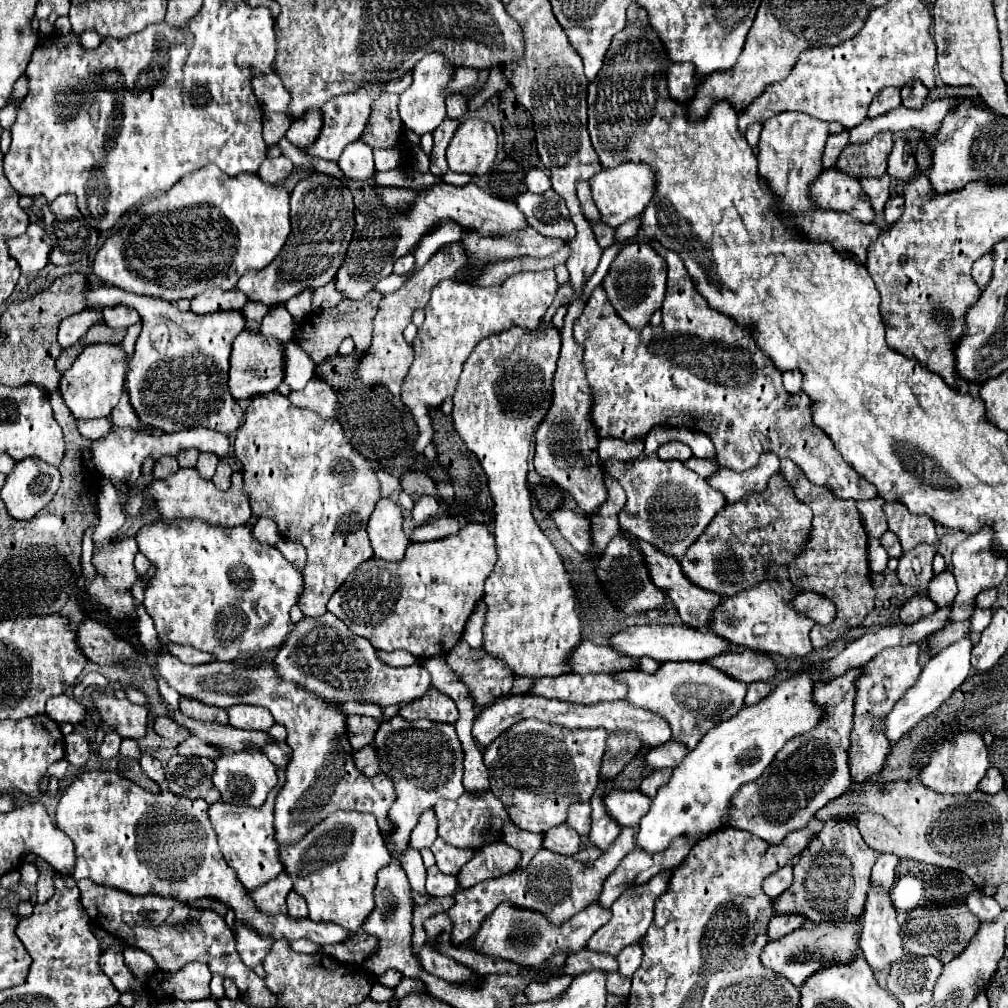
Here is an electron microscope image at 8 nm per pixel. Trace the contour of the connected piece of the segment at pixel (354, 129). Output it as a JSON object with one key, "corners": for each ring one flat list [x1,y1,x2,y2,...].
{"corners":[[408,71,402,79,392,79,392,81,370,81,364,87,358,87,354,93,344,93,340,97,332,97,332,101,328,101,328,105,324,105,322,115,324,115,324,125,322,125,322,133,316,139,316,145,312,145,310,151,306,151,310,157,320,157,326,161,338,161,340,153,344,151,344,147,356,139,360,139,364,125,368,121,372,103,376,97,384,95,384,93,394,93,400,95,404,93,408,87,412,85,412,71]]}

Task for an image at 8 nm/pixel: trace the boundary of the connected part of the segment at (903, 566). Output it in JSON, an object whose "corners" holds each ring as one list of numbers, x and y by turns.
{"corners":[[920,543,914,549,906,551,900,559,898,559,898,579,906,585,916,587,918,593,924,593,928,587,928,581,932,579,934,571,932,571,932,559,936,555,934,545,928,543]]}

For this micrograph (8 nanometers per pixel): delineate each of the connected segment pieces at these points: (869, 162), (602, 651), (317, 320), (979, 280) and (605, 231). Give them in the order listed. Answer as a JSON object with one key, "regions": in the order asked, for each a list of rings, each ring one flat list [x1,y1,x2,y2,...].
{"regions":[[[880,133,860,145,846,145,836,161,836,169,850,177,882,177,888,169,892,133]],[[582,641,572,649,568,657,568,665,572,673,588,675,588,673,616,673,616,669,638,669,638,659,618,655,608,647,598,647,590,641]],[[370,291,364,301,360,299,344,299,338,307,334,309,326,309,320,313,312,313,308,315,302,325,300,325,300,333,298,333,298,341,300,347,312,357,312,361,316,365,320,365,322,361,326,361,328,357,334,357,338,353,338,345,342,343,344,337,352,337,356,343,356,349,360,353,364,353,364,349,368,349,370,341,372,341,372,319,378,311,382,295,376,291]],[[984,255,980,261,976,261,972,267,972,277,974,277,974,283,980,289,984,289,988,285,988,279,992,277,992,257]],[[598,223,598,225,592,225,592,229,594,229,594,235,596,235,602,249,606,249,606,247,610,247,614,243,614,239,616,239,616,229,614,227]]]}

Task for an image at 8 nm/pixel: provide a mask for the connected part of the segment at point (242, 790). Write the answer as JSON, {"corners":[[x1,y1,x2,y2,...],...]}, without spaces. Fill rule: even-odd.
{"corners":[[242,751,242,753,224,753,216,761,216,769,212,781,216,789,222,793,224,803,232,805,250,805,260,807,266,801,266,795,278,785,276,765,262,751]]}

